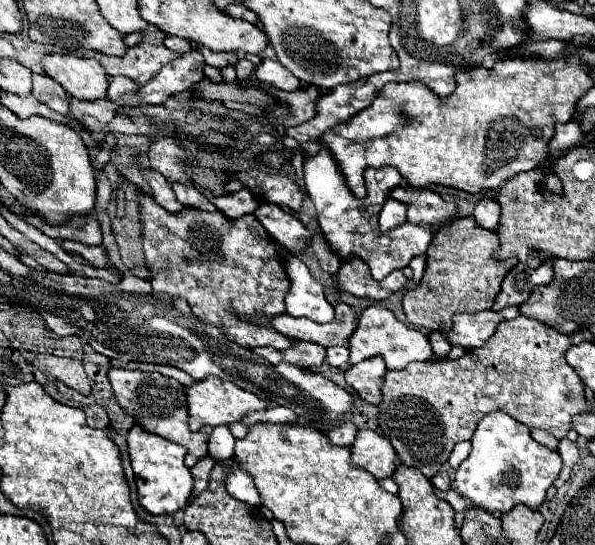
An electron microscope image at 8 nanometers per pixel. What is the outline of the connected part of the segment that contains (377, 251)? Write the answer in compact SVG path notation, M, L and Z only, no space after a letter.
M323 148L317 156L307 158L303 164L303 172L305 172L307 194L317 208L319 228L321 228L329 248L341 260L361 258L371 268L373 278L383 280L389 272L409 266L413 256L425 254L425 250L429 248L431 236L433 236L429 226L415 226L411 222L403 222L401 226L397 226L389 232L381 232L379 224L375 222L389 192L403 184L403 176L399 176L399 172L395 172L395 168L379 168L379 170L369 168L365 172L367 198L363 198L363 200L359 200L351 194L351 190L345 184L343 174L339 172L339 168L337 168L335 160L331 158L331 154L327 152L327 148Z

